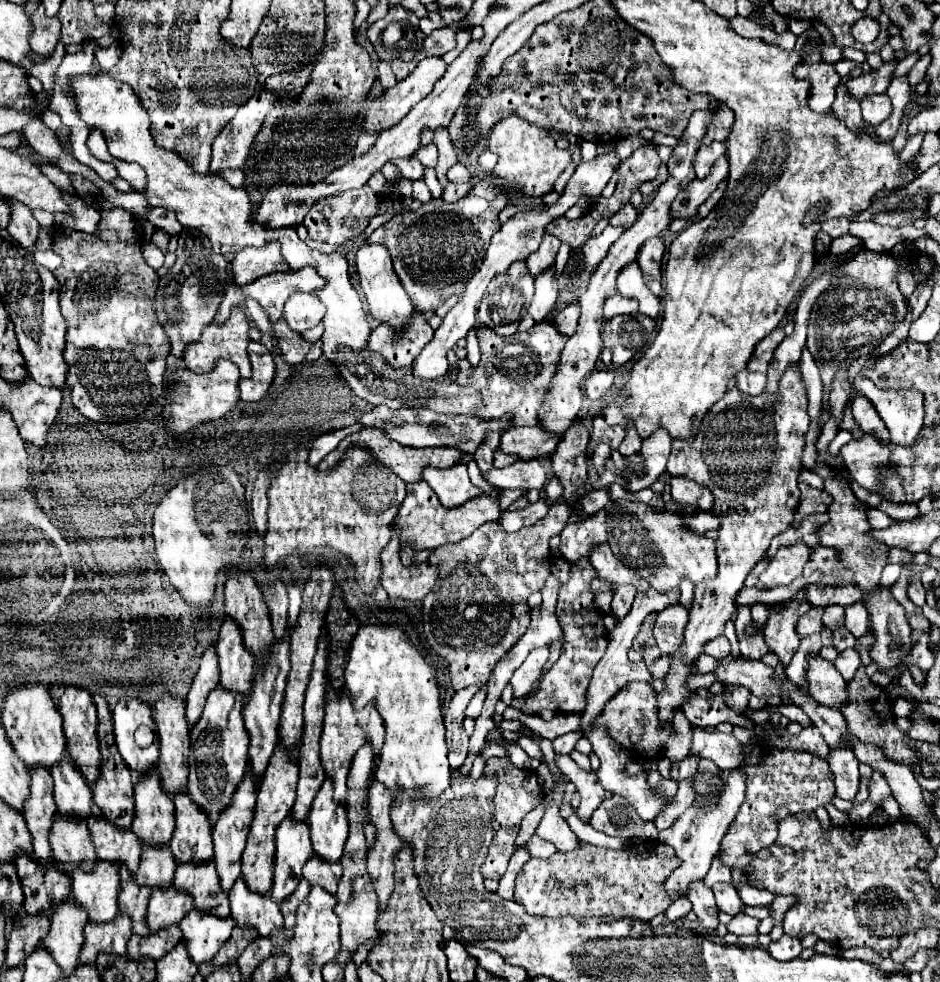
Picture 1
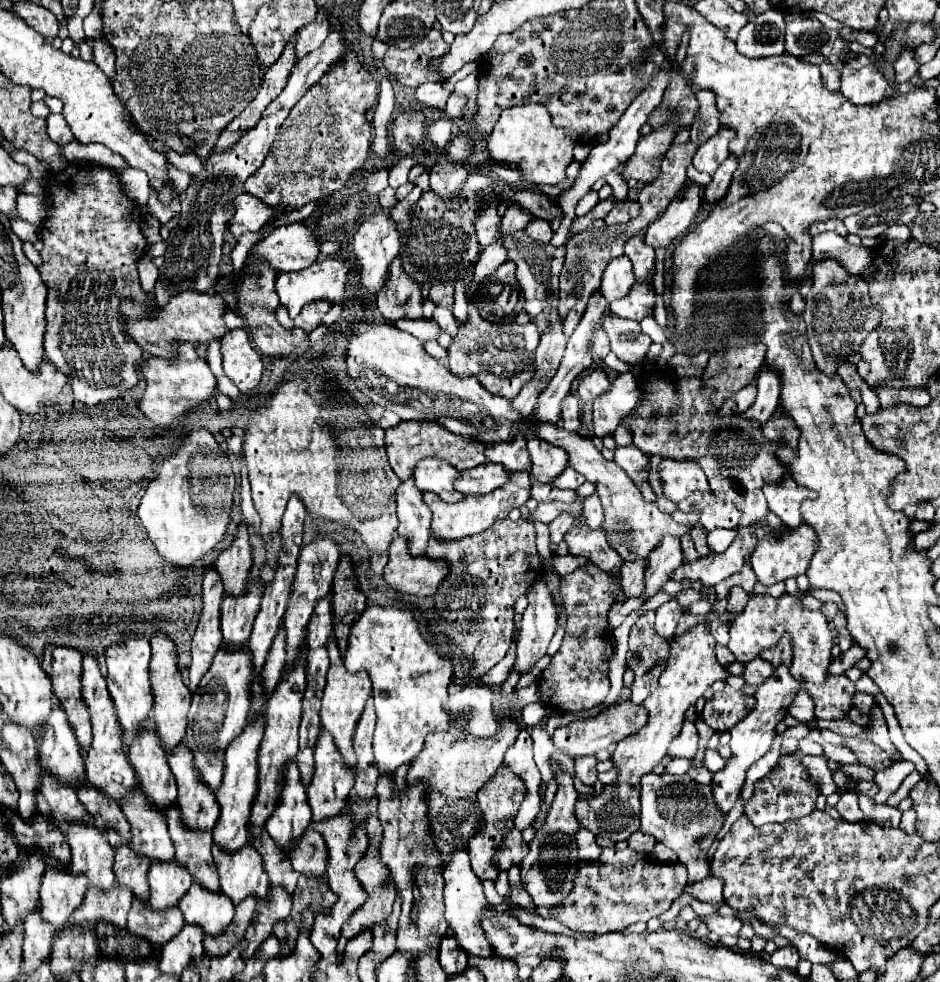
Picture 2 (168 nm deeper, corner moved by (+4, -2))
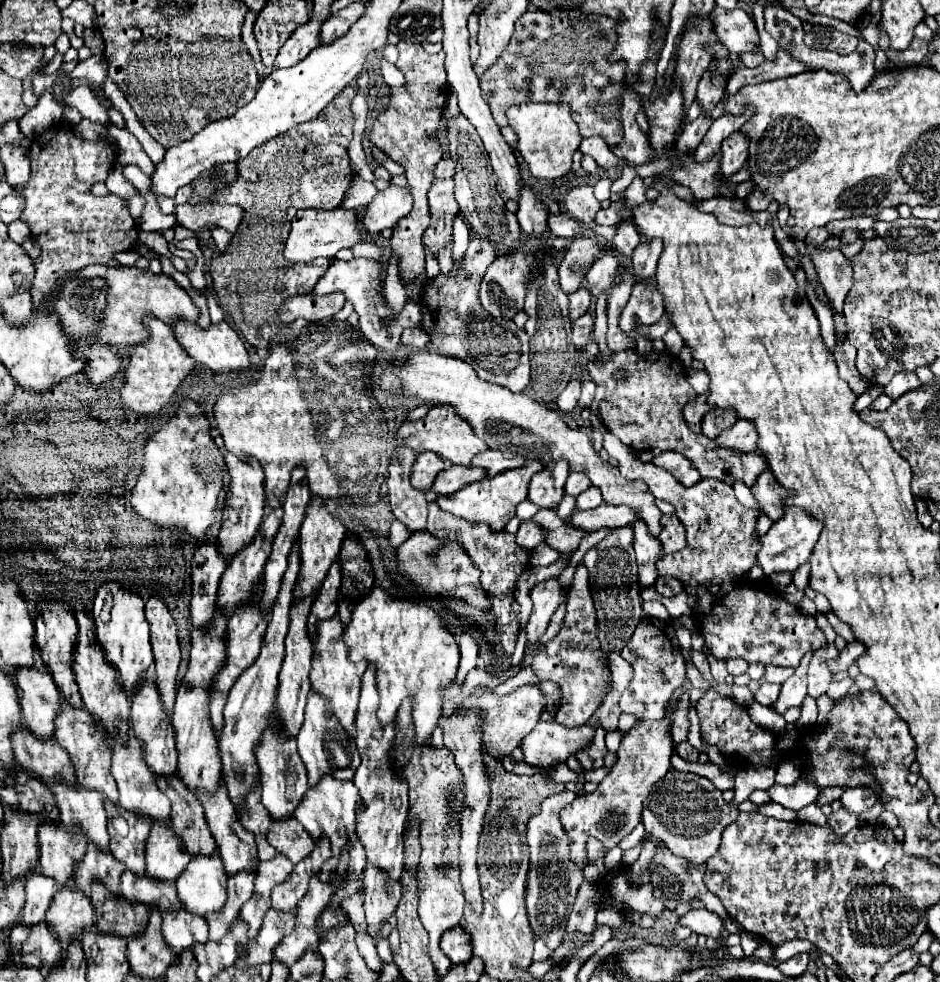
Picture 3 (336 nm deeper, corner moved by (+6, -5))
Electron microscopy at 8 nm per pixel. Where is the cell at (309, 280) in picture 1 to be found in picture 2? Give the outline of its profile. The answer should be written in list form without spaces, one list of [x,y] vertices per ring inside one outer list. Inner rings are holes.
[[[329,256],[323,262],[315,262],[309,268],[303,268],[299,272],[281,272],[275,286],[281,298],[281,304],[288,309],[291,318],[296,318],[307,302],[313,302],[319,298],[341,302],[345,298],[345,284],[347,284],[349,272],[351,272],[351,264],[347,260]]]

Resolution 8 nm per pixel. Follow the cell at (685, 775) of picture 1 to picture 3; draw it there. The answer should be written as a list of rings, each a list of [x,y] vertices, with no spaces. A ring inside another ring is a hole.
[[[685,693],[683,699],[679,701],[677,709],[671,715],[671,719],[673,719],[671,737],[673,737],[675,743],[687,741],[687,735],[689,735],[689,717],[687,717],[687,713],[689,713],[689,695]]]

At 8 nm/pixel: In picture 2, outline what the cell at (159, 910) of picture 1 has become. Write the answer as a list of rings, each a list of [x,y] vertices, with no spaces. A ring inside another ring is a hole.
[[[153,860],[149,868],[149,886],[151,886],[149,904],[153,906],[153,910],[177,906],[179,898],[189,890],[191,884],[193,876],[175,860],[169,862]]]

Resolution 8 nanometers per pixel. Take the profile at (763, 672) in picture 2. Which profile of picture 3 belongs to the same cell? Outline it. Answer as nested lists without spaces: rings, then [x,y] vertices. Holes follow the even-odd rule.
[[[761,683],[759,691],[757,691],[753,697],[755,697],[755,701],[761,703],[761,705],[773,705],[773,703],[777,701],[779,689],[781,689],[781,685],[777,685],[777,683]]]

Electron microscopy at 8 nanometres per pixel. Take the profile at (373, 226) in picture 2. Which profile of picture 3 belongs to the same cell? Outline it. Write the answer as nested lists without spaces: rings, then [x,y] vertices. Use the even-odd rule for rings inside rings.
[[[391,185],[385,191],[379,191],[377,197],[367,205],[363,215],[363,227],[367,235],[379,237],[385,229],[395,227],[397,221],[409,213],[411,205],[413,197],[409,189]]]

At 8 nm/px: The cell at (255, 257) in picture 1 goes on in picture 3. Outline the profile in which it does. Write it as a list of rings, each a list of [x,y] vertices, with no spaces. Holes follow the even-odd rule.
[[[301,209],[291,223],[291,235],[285,243],[283,255],[291,263],[311,263],[317,257],[333,259],[339,249],[353,247],[361,241],[359,229],[357,229],[357,215],[355,211],[347,209],[333,209],[333,211],[321,211],[321,209]]]

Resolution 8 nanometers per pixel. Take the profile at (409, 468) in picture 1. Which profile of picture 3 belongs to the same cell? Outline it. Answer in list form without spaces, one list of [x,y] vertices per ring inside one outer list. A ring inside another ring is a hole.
[[[433,407],[417,423],[411,423],[411,421],[403,423],[399,427],[399,431],[397,431],[395,447],[409,447],[415,453],[435,451],[445,461],[451,461],[453,465],[465,465],[465,467],[471,465],[471,459],[477,453],[481,453],[481,451],[487,449],[487,445],[473,433],[473,429],[469,427],[469,423],[465,423],[463,419],[459,419],[459,415],[451,407]]]

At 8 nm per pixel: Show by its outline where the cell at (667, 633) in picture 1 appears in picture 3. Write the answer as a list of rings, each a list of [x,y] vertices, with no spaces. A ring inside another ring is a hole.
[[[643,601],[643,611],[645,611],[645,615],[653,615],[659,621],[671,623],[671,615],[667,613],[665,605],[659,603],[659,601]]]

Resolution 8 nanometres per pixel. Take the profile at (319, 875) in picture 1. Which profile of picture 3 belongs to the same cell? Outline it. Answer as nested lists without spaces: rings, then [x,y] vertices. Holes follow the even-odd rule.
[[[287,819],[287,821],[273,821],[267,833],[267,841],[285,857],[289,857],[289,861],[293,861],[293,865],[297,865],[299,861],[303,861],[305,857],[309,857],[309,853],[313,853],[315,843],[309,837],[309,833],[305,833],[305,829],[301,829],[301,825],[297,825],[295,819]]]

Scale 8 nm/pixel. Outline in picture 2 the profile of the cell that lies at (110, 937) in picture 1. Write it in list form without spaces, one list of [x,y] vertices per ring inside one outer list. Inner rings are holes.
[[[115,882],[109,890],[101,890],[97,886],[89,886],[81,906],[73,912],[73,922],[115,922],[119,928],[127,922],[127,912],[131,908],[131,890],[119,882]]]

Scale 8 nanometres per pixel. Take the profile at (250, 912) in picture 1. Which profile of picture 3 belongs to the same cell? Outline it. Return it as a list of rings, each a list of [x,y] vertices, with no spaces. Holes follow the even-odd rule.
[[[221,785],[219,791],[211,797],[211,795],[203,795],[199,793],[199,801],[201,805],[205,807],[205,817],[207,817],[207,825],[213,833],[213,839],[217,843],[217,849],[219,849],[219,855],[223,859],[223,865],[225,865],[225,873],[231,877],[239,871],[253,871],[257,873],[257,865],[259,865],[259,857],[257,857],[257,845],[255,845],[255,835],[245,831],[235,815],[235,809],[233,809],[233,803],[229,801],[227,793],[225,793],[225,787]]]

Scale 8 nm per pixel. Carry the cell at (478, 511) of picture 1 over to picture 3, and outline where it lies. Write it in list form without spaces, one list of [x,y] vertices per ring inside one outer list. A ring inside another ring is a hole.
[[[527,461],[523,467],[519,469],[511,469],[511,471],[503,471],[497,477],[491,479],[483,479],[471,485],[465,485],[463,489],[459,489],[457,493],[449,495],[449,497],[437,497],[435,503],[443,509],[453,513],[455,517],[461,517],[469,523],[487,523],[493,531],[501,531],[509,519],[515,515],[515,507],[527,499],[527,489],[529,489],[529,481],[533,477],[533,473],[541,471],[541,463],[539,461]]]

